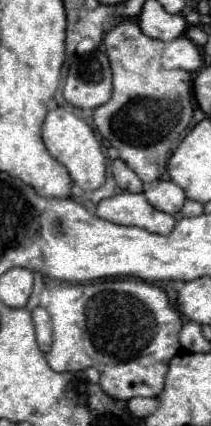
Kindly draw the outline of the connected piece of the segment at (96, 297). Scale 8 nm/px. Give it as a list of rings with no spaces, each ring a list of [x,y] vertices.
[[[138,279],[122,281],[102,281],[86,285],[60,285],[46,291],[42,307],[52,317],[54,343],[50,353],[46,353],[48,365],[54,371],[82,371],[96,367],[100,371],[100,387],[112,399],[128,401],[132,397],[156,397],[164,389],[164,377],[168,373],[170,359],[180,351],[178,333],[182,329],[182,319],[176,309],[168,303],[166,293]]]

